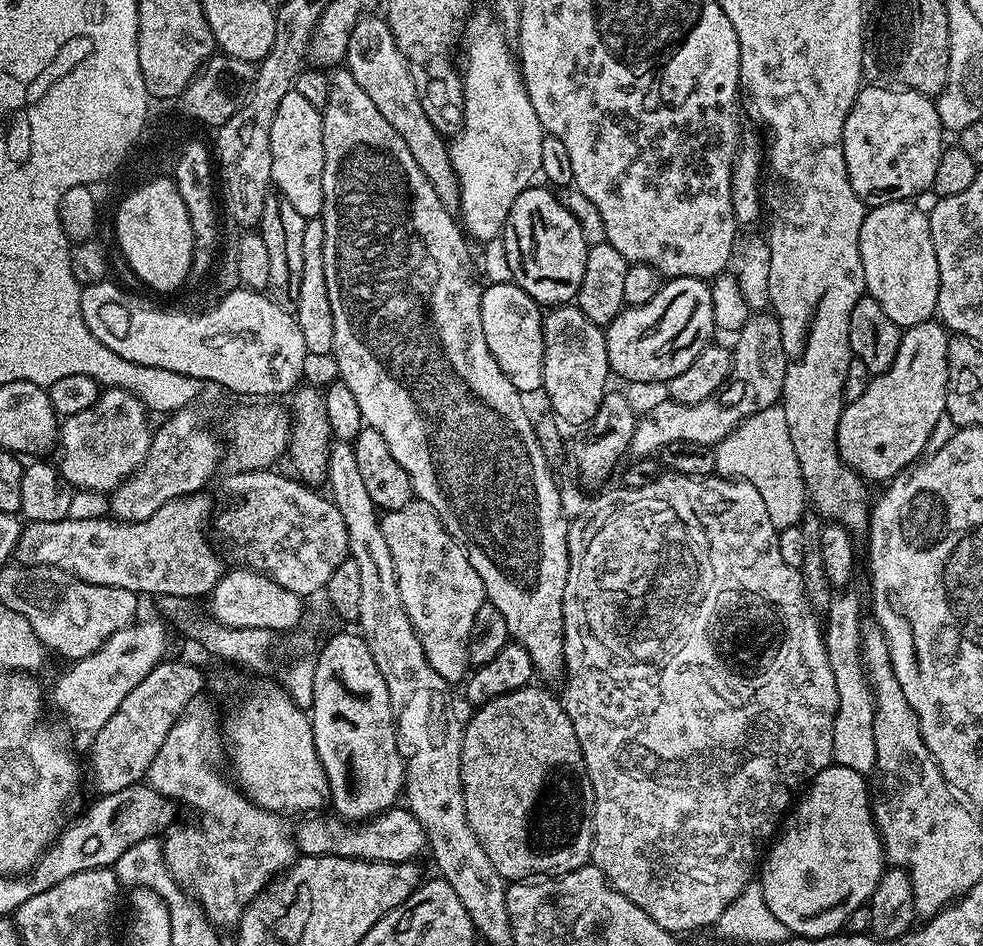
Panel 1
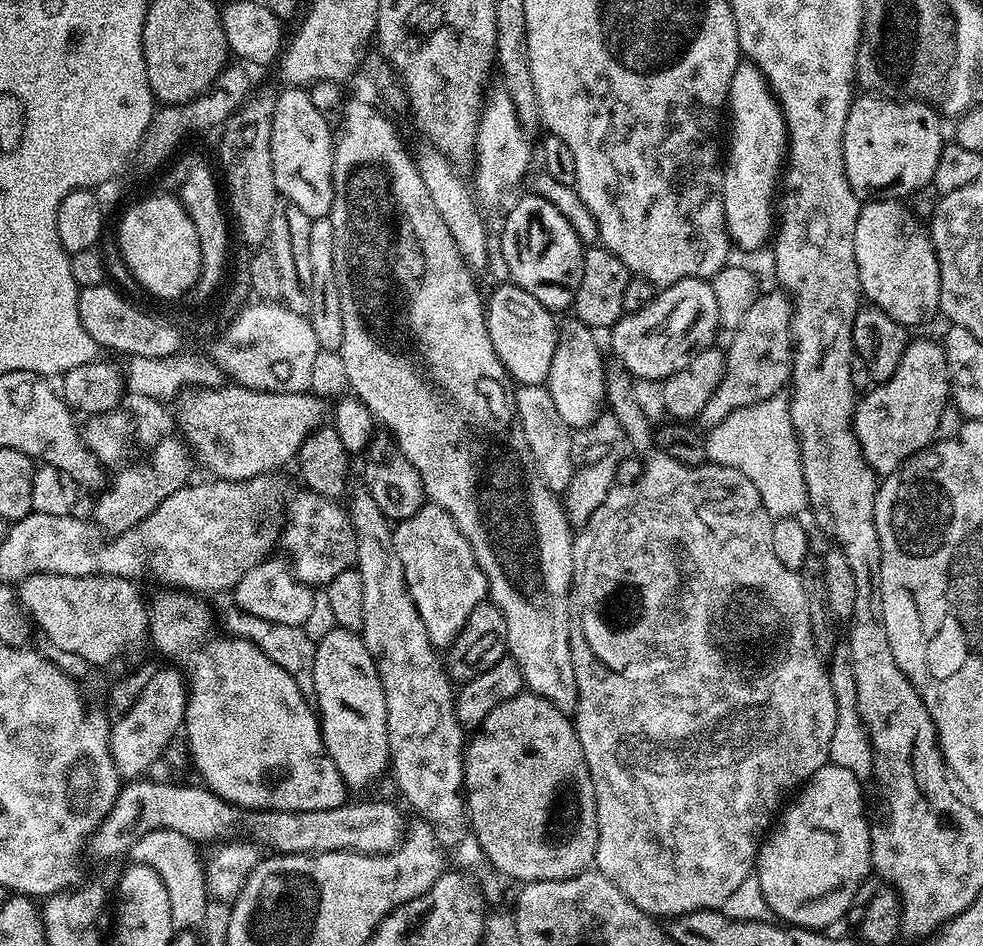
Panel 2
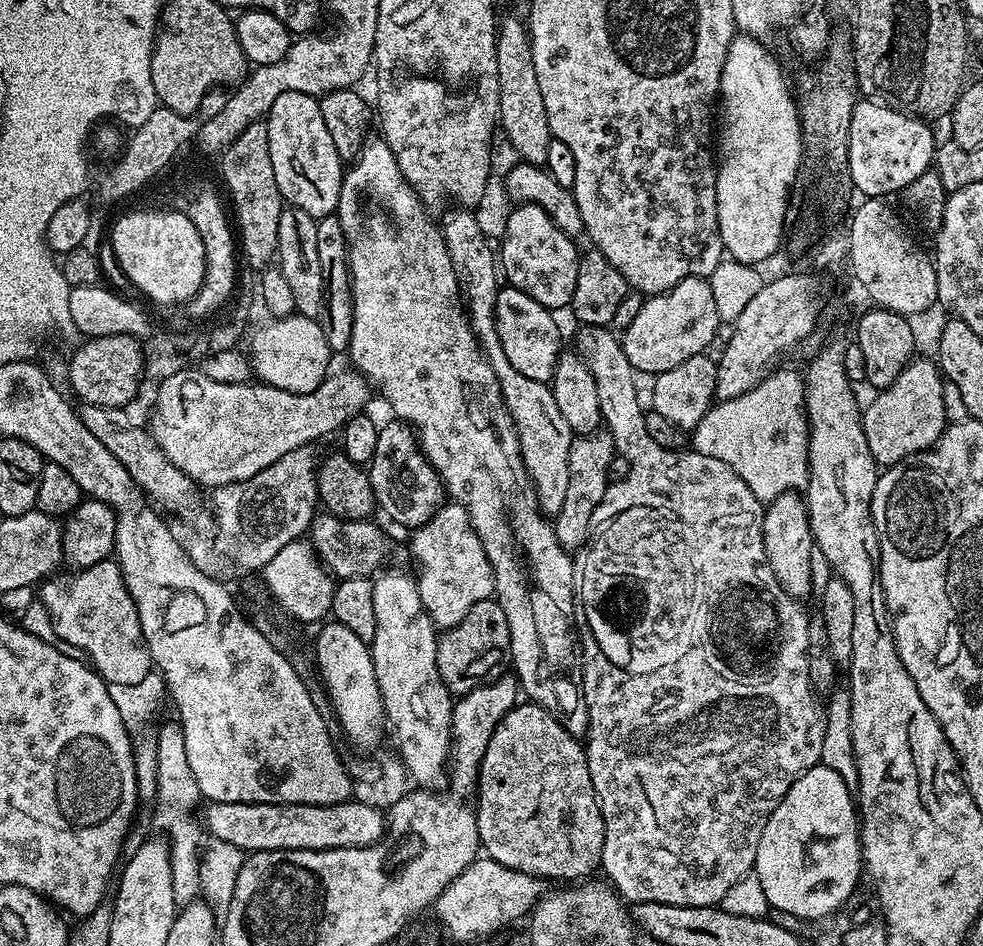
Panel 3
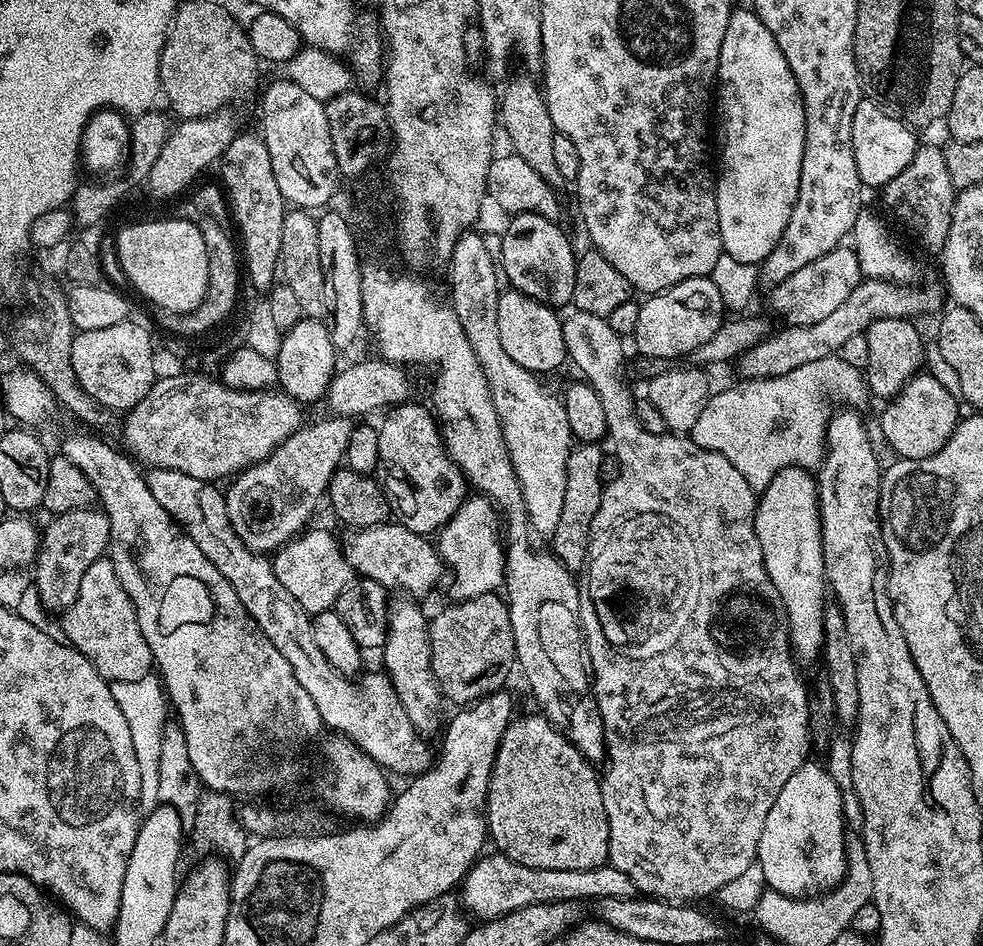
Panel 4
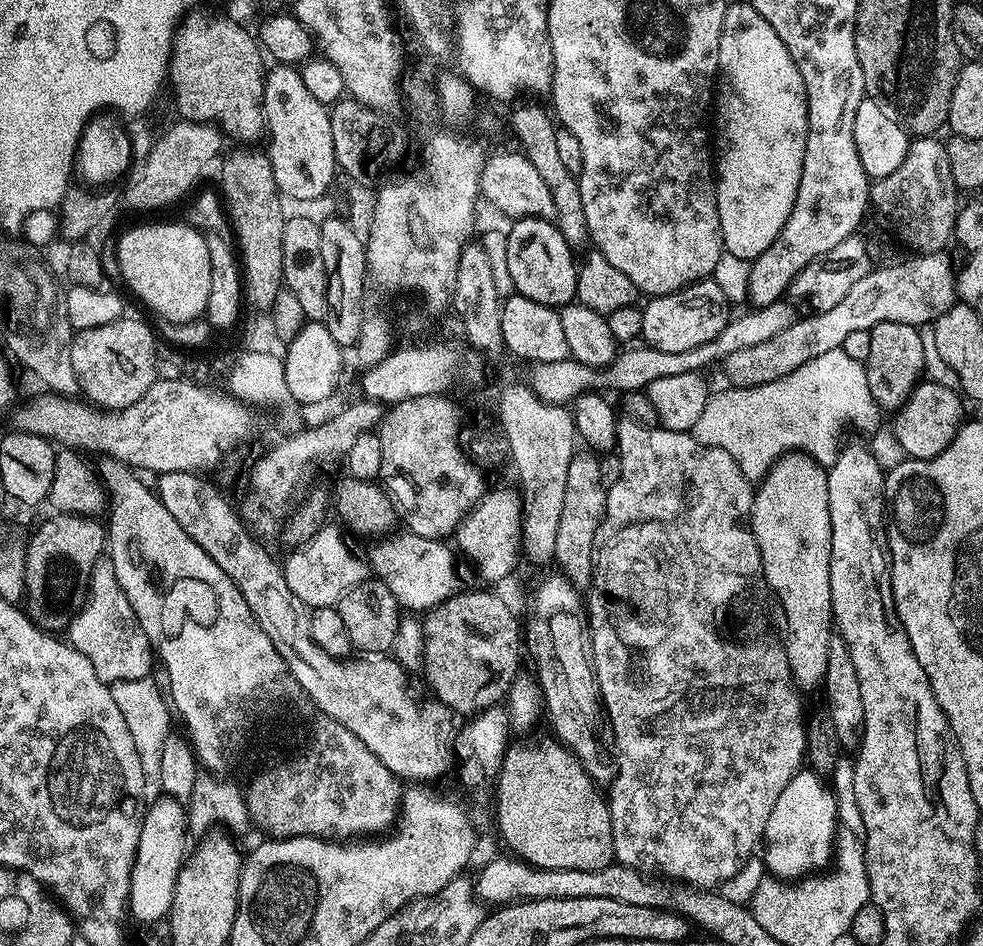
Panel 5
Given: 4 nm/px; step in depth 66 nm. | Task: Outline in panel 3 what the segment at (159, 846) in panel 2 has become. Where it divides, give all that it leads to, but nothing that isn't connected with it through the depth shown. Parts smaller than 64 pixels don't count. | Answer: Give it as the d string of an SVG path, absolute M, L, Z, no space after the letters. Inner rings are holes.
M172 720L161 726L158 738L154 740L157 752L157 792L155 801L158 812L153 815L155 827L166 830L166 840L171 854L171 885L177 907L193 903L200 895L200 854L204 840L201 823L194 820L193 811L202 797L198 782L191 773L187 761L185 734L179 721Z

